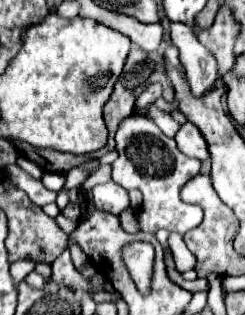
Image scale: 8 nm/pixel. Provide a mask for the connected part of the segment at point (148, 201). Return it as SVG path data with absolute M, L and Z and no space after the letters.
M132 115L122 121L116 133L116 149L120 157L112 163L112 179L126 187L136 187L144 195L142 209L138 213L142 231L176 231L184 235L202 221L202 209L198 205L188 205L180 199L180 189L192 177L200 173L200 161L194 161L178 151L176 141L166 137L146 115Z

